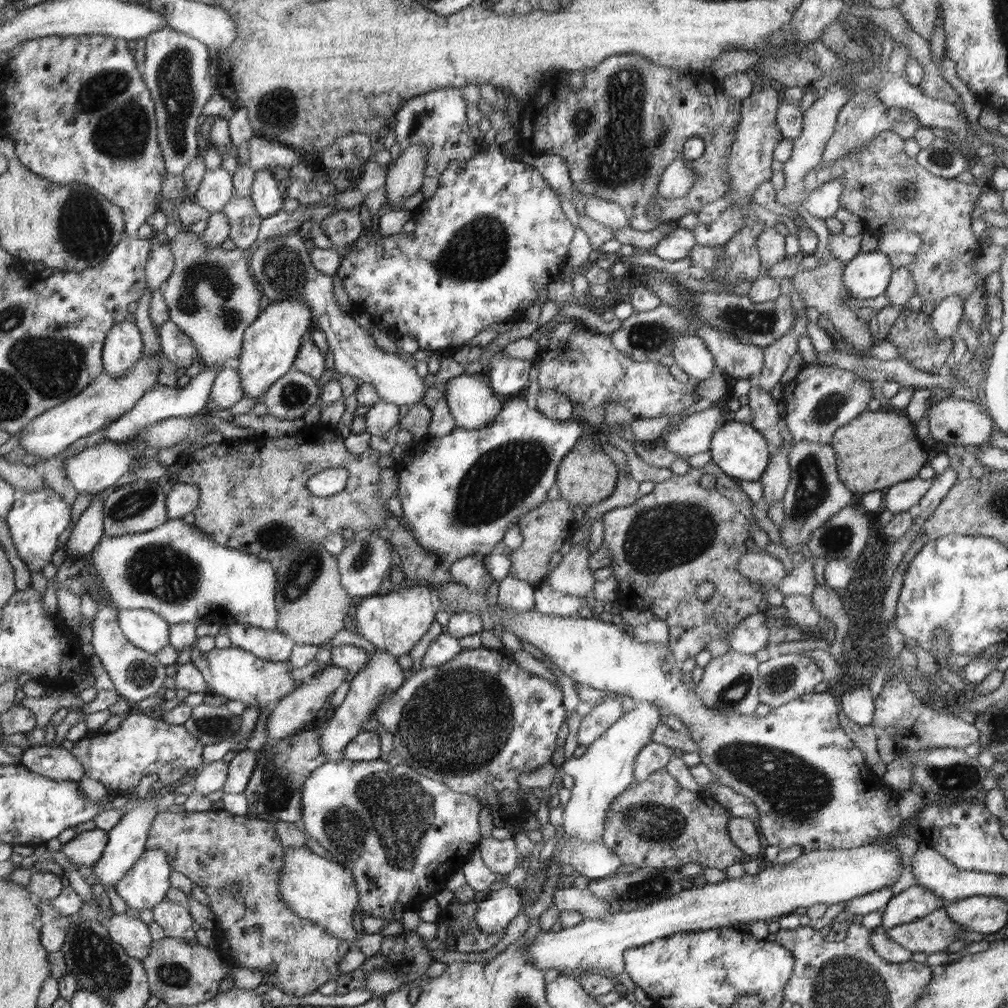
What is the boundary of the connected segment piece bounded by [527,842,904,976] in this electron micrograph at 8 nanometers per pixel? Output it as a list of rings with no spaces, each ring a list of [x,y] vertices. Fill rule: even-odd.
[[[879,842],[846,850],[812,851],[800,855],[787,865],[778,862],[769,863],[755,875],[746,874],[740,878],[727,878],[719,883],[706,883],[703,887],[687,885],[671,898],[648,903],[630,912],[606,913],[602,918],[583,919],[580,924],[576,924],[572,928],[562,928],[560,932],[544,932],[542,936],[538,936],[533,943],[529,944],[527,956],[529,956],[529,960],[533,961],[533,964],[544,971],[554,968],[558,972],[567,972],[567,974],[577,976],[587,970],[603,968],[617,975],[624,970],[625,951],[654,943],[654,940],[665,939],[682,932],[708,931],[758,920],[771,921],[794,912],[796,908],[809,909],[815,904],[830,906],[831,904],[847,903],[849,900],[856,899],[857,896],[869,895],[871,892],[892,887],[904,869],[902,866],[903,854],[898,851],[895,843]]]

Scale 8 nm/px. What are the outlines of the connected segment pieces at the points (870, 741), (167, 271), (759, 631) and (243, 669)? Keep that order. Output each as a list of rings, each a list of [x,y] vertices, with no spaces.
[[[844,712],[840,714],[840,724],[842,729],[852,738],[853,743],[857,745],[862,752],[865,752],[866,762],[874,769],[876,775],[882,778],[887,765],[882,762],[878,755],[878,746],[876,745],[879,731],[877,728],[870,726],[861,726],[852,722]]]
[[[155,236],[150,238],[150,242],[153,242],[153,248],[149,254],[149,264],[145,272],[148,273],[151,290],[155,291],[172,274],[175,259],[170,252],[169,242],[160,242]]]
[[[776,611],[756,613],[742,619],[723,640],[730,651],[755,655],[769,644],[767,618]]]
[[[234,646],[224,650],[215,647],[209,652],[200,650],[192,655],[191,664],[204,676],[209,694],[221,695],[230,701],[240,701],[246,708],[258,708],[258,712],[269,706],[273,707],[302,686],[302,683],[294,681],[292,677],[294,669],[290,660],[280,663],[262,660],[253,653]]]

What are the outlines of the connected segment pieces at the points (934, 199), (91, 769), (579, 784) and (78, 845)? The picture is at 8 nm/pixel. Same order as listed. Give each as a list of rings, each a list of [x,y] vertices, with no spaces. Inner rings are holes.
[[[896,131],[881,133],[868,146],[832,164],[824,168],[824,174],[846,179],[840,205],[862,220],[864,232],[876,237],[906,229],[922,238],[922,247],[908,268],[925,304],[936,307],[950,295],[958,295],[964,302],[977,284],[984,283],[973,271],[976,258],[982,254],[982,242],[971,230],[975,203],[985,190],[980,184],[964,184],[930,173],[906,154],[906,137]]]
[[[151,712],[141,714],[130,714],[120,724],[116,732],[95,732],[94,736],[81,738],[74,743],[69,750],[84,767],[84,774],[88,778],[94,778],[101,782],[110,795],[116,797],[126,796],[134,793],[143,776],[158,774],[163,784],[174,784],[184,777],[190,770],[200,768],[204,765],[202,749],[205,744],[188,733],[183,725],[168,724],[163,719],[156,719]]]
[[[643,701],[636,702],[635,708],[622,716],[596,741],[587,746],[586,752],[576,758],[571,757],[562,764],[564,774],[574,778],[572,797],[564,806],[563,826],[565,838],[583,842],[601,841],[605,832],[606,815],[610,804],[622,795],[635,781],[636,758],[642,748],[654,738],[654,728],[665,721],[658,706]]]
[[[96,827],[92,830],[78,832],[74,838],[62,846],[61,851],[74,864],[89,869],[101,859],[104,846],[106,846],[106,831],[98,830]]]

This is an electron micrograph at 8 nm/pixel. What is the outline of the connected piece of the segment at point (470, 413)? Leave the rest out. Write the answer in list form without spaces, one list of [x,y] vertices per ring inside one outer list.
[[[479,373],[462,374],[445,381],[445,400],[457,426],[475,431],[497,417],[504,399]]]

